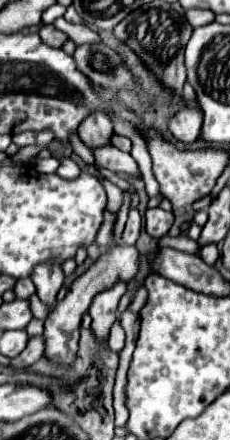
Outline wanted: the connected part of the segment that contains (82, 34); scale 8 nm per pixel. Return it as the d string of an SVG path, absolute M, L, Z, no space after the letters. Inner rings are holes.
M60 17L60 19L56 19L54 21L54 25L60 29L60 31L64 31L76 45L84 45L84 43L100 43L102 39L100 39L100 35L96 33L96 31L92 31L88 25L72 25L72 23L68 23L64 17Z

